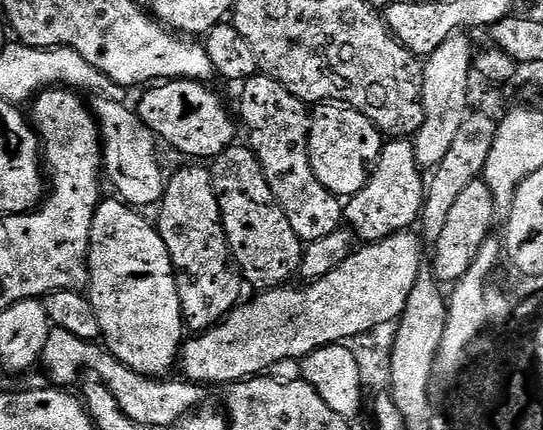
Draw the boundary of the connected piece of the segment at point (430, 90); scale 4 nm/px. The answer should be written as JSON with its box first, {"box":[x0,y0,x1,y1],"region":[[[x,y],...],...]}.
{"box":[413,34,476,170],"region":[[[459,34],[448,38],[448,42],[440,46],[440,50],[425,57],[422,66],[424,126],[420,128],[417,136],[413,137],[413,141],[418,163],[426,170],[437,168],[444,154],[448,154],[460,126],[465,122],[472,108],[470,105],[470,76],[472,77],[475,71],[476,48],[470,45],[470,40],[466,36],[469,35]]]}

